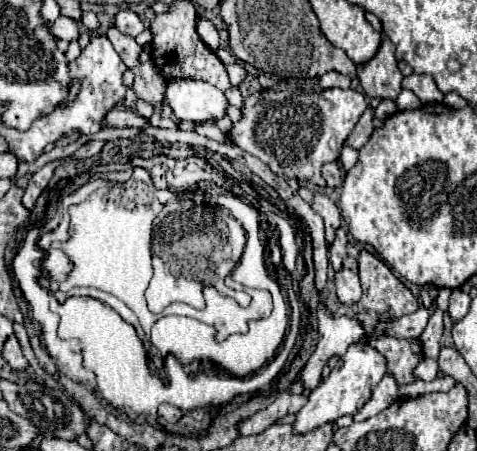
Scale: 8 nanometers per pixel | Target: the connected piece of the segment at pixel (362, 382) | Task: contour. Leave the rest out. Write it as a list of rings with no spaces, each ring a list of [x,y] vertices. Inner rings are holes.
[[[352,343],[348,351],[340,357],[340,363],[330,371],[328,377],[322,377],[320,385],[310,391],[306,405],[296,413],[294,435],[308,433],[320,425],[334,423],[342,415],[354,415],[362,405],[372,397],[374,387],[386,373],[386,359],[366,343]]]

